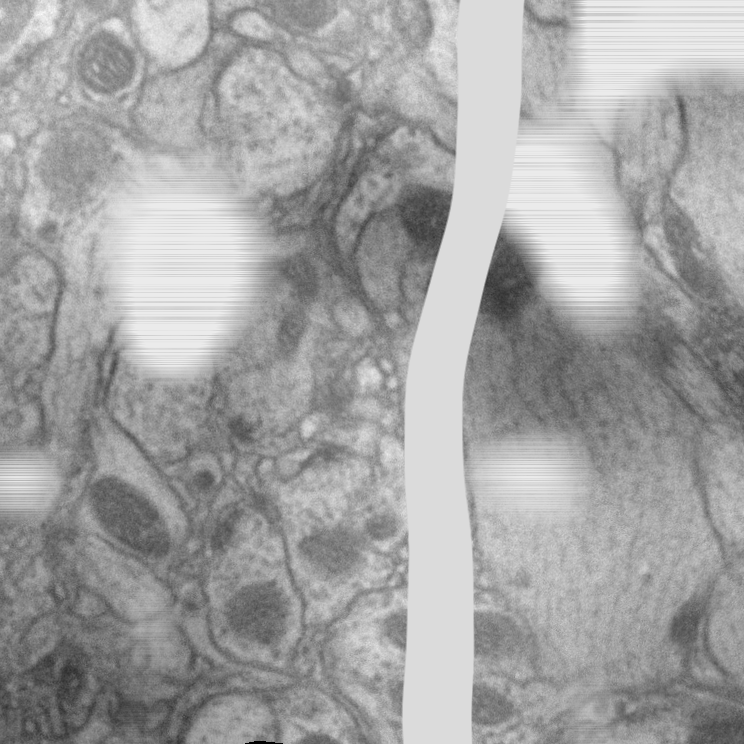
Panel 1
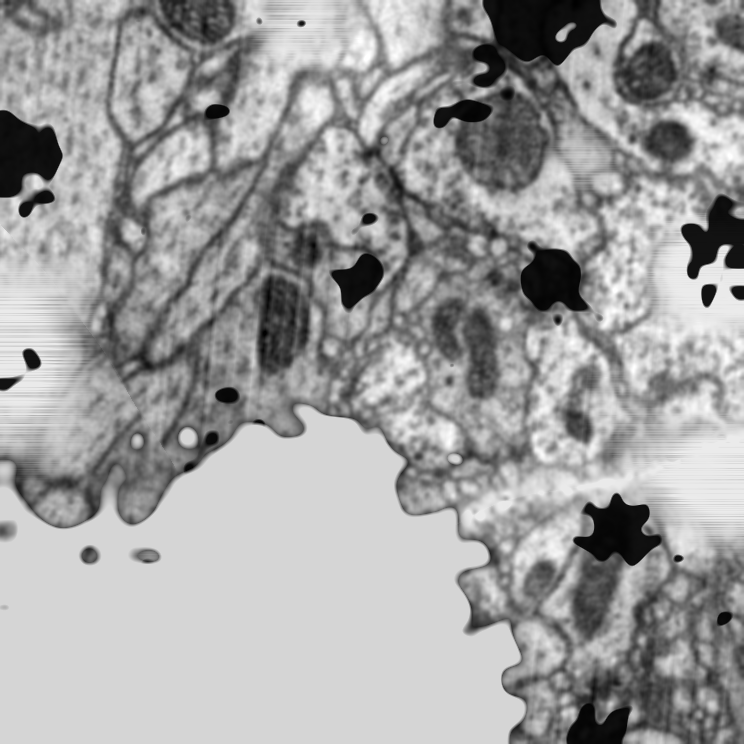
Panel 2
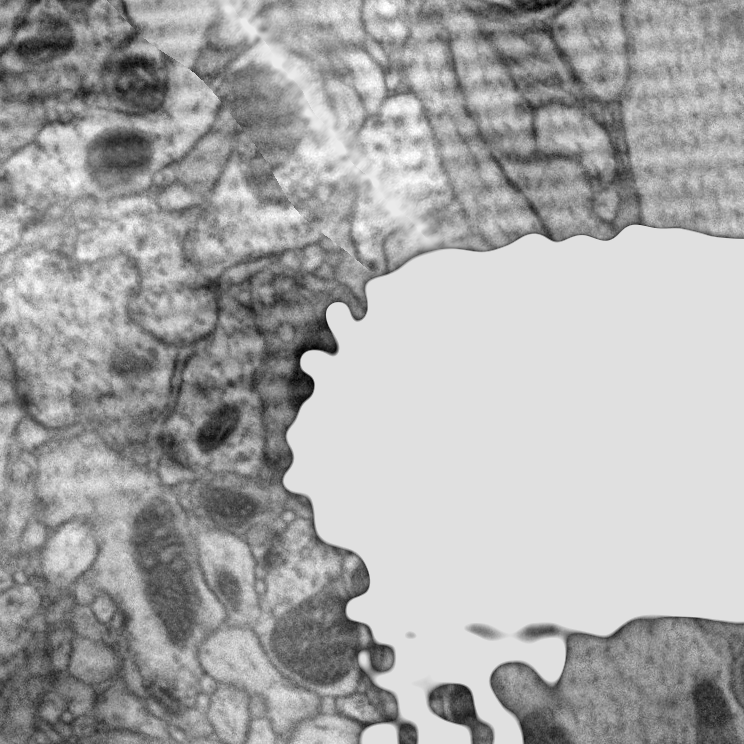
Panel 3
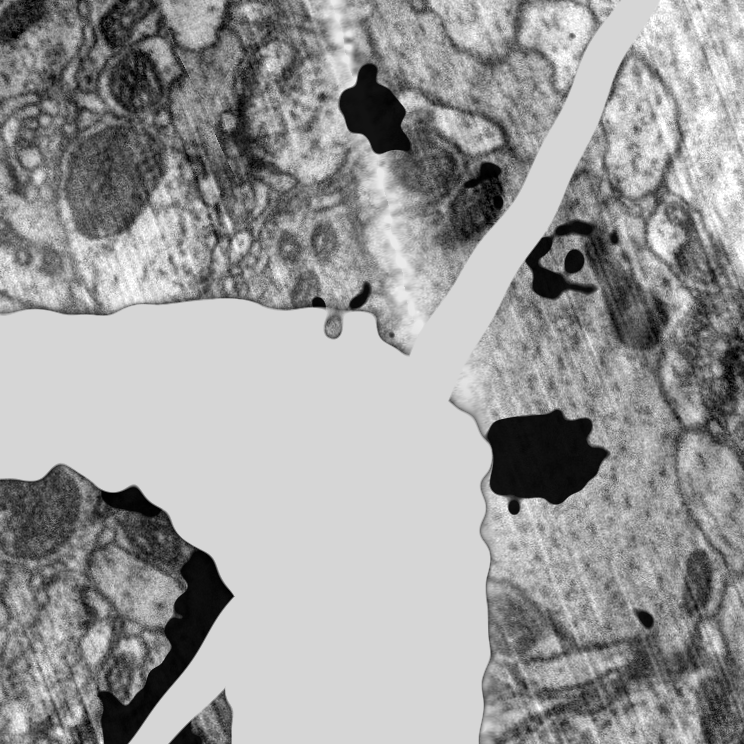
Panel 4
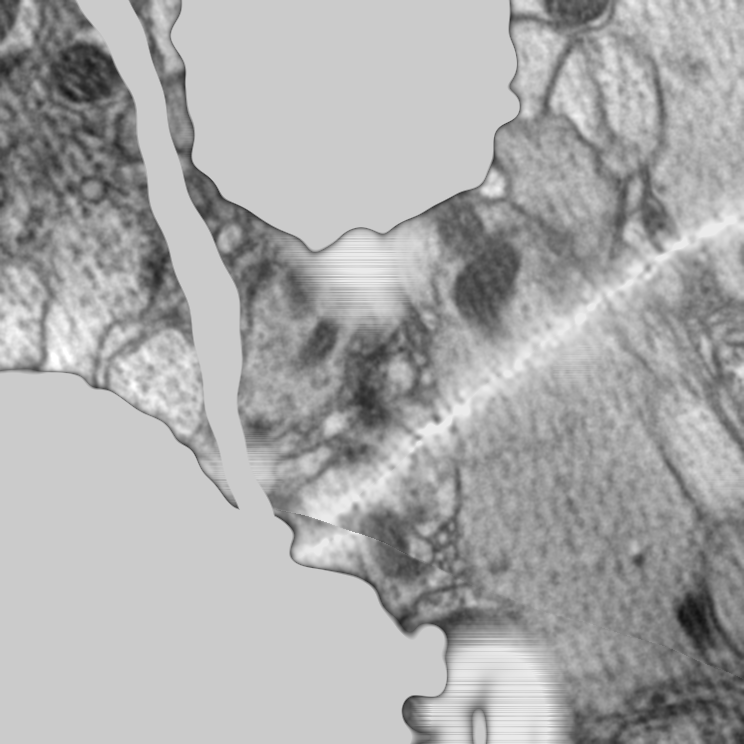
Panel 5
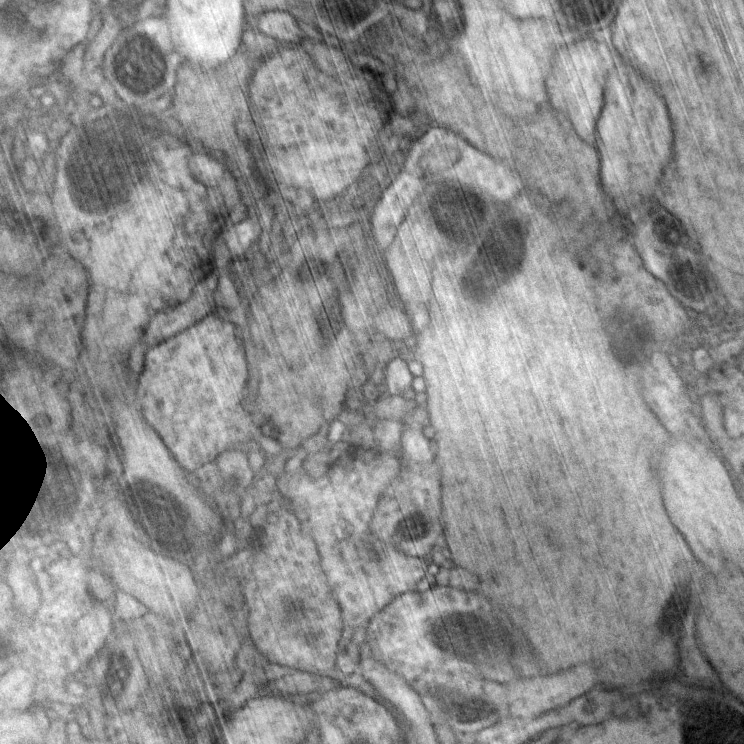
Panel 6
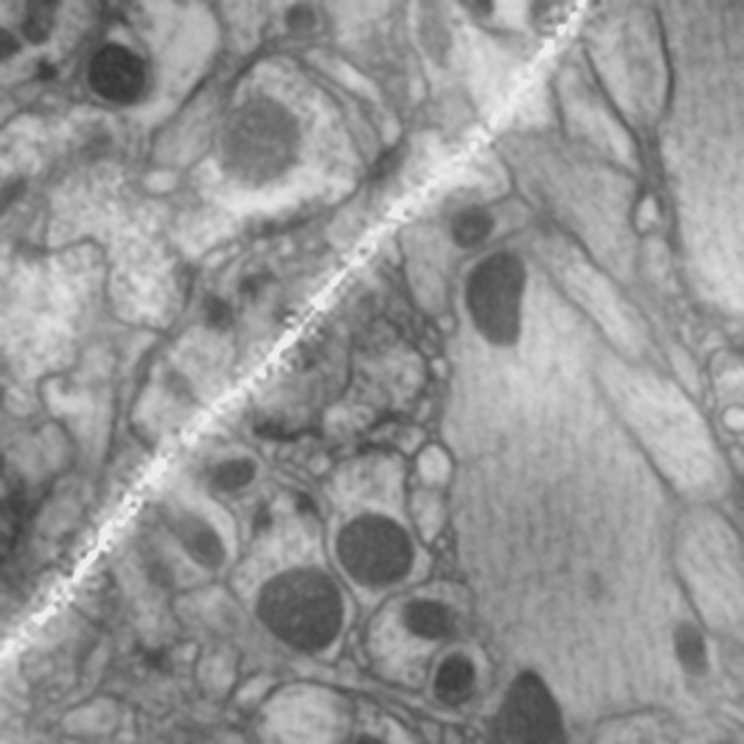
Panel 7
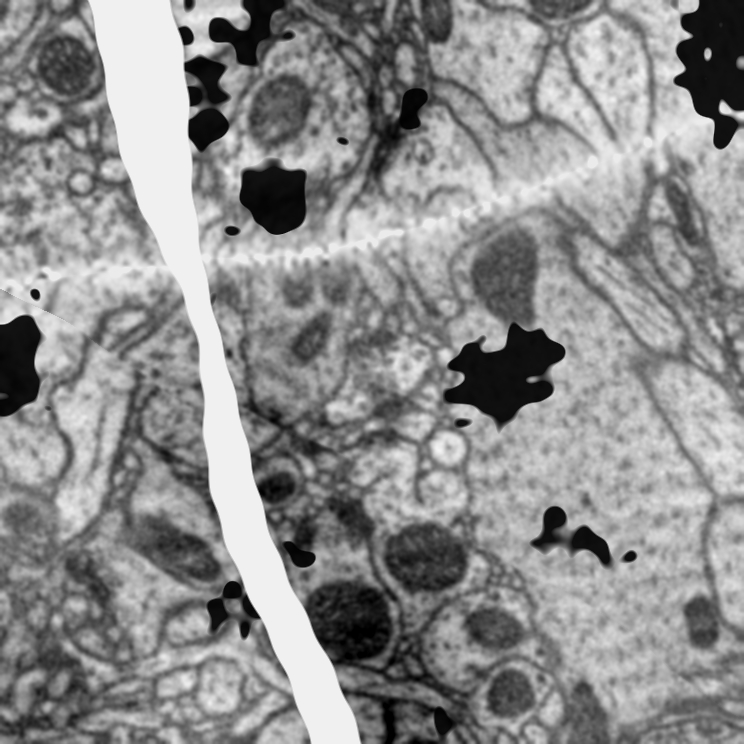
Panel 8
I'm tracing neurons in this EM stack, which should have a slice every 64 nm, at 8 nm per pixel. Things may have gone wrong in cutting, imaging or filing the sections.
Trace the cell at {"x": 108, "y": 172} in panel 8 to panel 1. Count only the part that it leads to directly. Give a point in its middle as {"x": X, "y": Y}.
{"x": 166, "y": 164}

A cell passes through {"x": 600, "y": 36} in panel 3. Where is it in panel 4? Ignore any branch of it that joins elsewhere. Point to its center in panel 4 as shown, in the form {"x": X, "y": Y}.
{"x": 643, "y": 128}

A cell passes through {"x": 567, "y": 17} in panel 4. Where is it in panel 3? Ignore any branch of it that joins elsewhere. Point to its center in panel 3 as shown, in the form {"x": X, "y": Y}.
{"x": 561, "y": 130}

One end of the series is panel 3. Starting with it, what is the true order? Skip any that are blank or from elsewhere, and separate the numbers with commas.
3, 2, 7, 8, 5, 1, 6, 4

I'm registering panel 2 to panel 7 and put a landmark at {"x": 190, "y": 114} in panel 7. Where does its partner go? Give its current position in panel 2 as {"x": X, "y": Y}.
{"x": 569, "y": 114}

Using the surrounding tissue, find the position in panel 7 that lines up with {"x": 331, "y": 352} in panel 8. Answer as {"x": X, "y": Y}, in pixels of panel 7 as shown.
{"x": 338, "y": 358}

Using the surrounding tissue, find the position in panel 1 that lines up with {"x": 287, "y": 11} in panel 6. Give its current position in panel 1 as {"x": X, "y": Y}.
{"x": 257, "y": 9}

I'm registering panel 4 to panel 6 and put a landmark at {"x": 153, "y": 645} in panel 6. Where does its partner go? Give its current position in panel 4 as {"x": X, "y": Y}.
{"x": 148, "y": 664}

